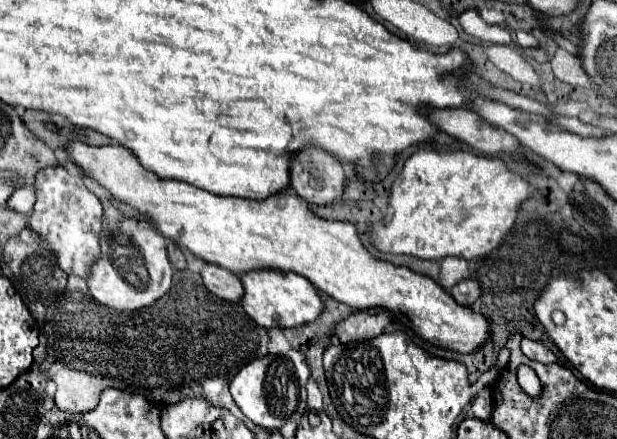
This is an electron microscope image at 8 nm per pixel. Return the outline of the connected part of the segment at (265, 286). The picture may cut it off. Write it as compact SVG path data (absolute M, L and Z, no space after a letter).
M280 270L246 272L242 274L242 284L246 290L242 298L242 308L250 318L256 320L256 324L264 328L302 326L314 322L324 310L324 300L320 298L318 290L308 282L308 278L294 272L280 272Z

